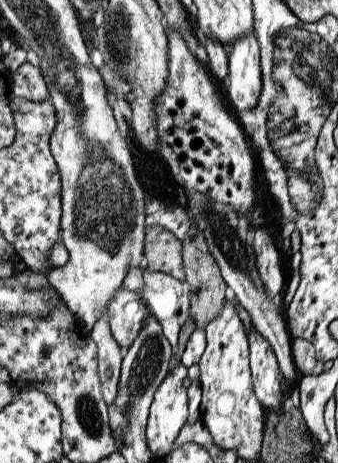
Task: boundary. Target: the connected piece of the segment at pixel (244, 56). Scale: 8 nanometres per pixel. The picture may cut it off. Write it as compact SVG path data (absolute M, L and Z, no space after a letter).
M255 25L245 37L233 41L227 53L229 71L223 83L225 99L237 113L243 113L257 105L261 93L261 55Z

